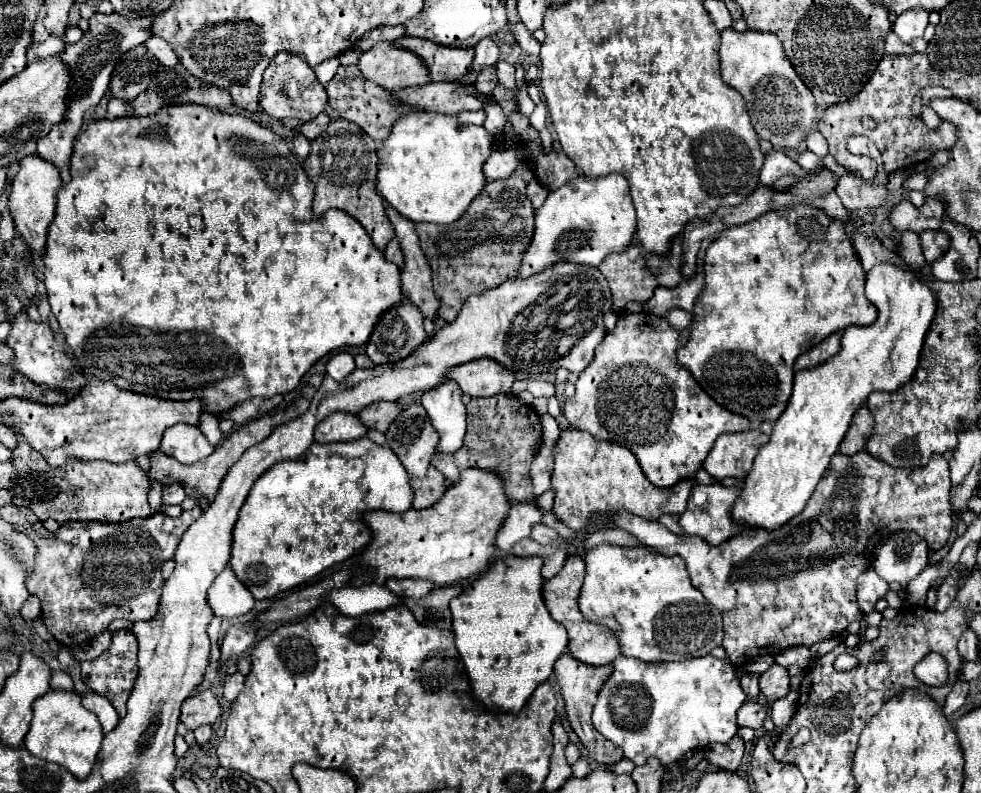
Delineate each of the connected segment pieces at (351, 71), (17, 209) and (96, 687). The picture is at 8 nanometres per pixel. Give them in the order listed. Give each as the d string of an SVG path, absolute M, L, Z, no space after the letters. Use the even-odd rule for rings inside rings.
M340 66L336 76L326 84L326 92L328 92L328 104L344 120L350 120L350 122L358 124L374 140L386 140L390 136L390 128L392 128L392 124L398 116L418 112L416 108L394 104L390 100L390 94L384 92L382 88L378 88L376 84L370 84L356 66Z
M36 154L26 156L26 160L22 160L22 164L20 164L20 170L12 178L10 212L12 212L14 224L16 224L22 240L32 250L34 258L42 256L42 252L46 248L46 232L48 232L48 226L54 218L56 194L58 194L60 188L62 188L62 180L60 180L58 168L54 164L38 158Z
M118 630L112 632L110 648L106 648L96 660L82 662L82 678L88 684L90 690L96 694L102 694L110 700L110 704L116 708L118 716L126 716L126 700L134 688L136 676L138 676L138 664L136 664L136 652L138 652L138 640L130 630Z

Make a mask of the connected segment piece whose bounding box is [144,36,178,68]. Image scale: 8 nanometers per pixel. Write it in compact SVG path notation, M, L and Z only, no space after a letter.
M150 36L150 40L146 40L144 46L146 46L146 50L148 50L152 56L158 58L158 62L160 62L162 66L174 68L174 66L178 64L176 54L174 54L172 48L166 44L166 40L162 40L162 38L158 38L158 36Z

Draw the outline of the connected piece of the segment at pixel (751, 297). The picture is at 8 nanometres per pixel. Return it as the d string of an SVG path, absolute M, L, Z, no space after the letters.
M790 206L784 210L776 210L776 212L766 212L762 214L758 220L734 226L734 228L726 228L718 234L718 238L710 244L710 248L706 250L704 256L704 290L702 296L698 296L696 304L694 304L694 312L692 312L692 324L690 324L690 338L684 346L678 348L676 358L678 364L682 364L682 368L688 368L688 372L694 376L694 380L698 382L698 386L712 396L714 402L718 402L722 408L738 414L738 416L746 416L752 422L776 422L778 416L782 414L782 410L788 404L788 398L792 394L792 378L794 378L794 360L810 350L814 344L820 344L826 336L834 334L834 332L842 332L848 326L870 326L876 320L876 308L874 304L864 296L864 268L854 252L854 246L844 230L844 224L830 220L822 210L812 208L812 206Z

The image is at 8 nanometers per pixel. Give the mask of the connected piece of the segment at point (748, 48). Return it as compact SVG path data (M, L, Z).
M724 28L720 34L722 80L744 96L756 134L780 150L800 148L814 126L816 106L812 92L796 76L790 60L786 60L778 36L754 30L736 32L732 28Z

